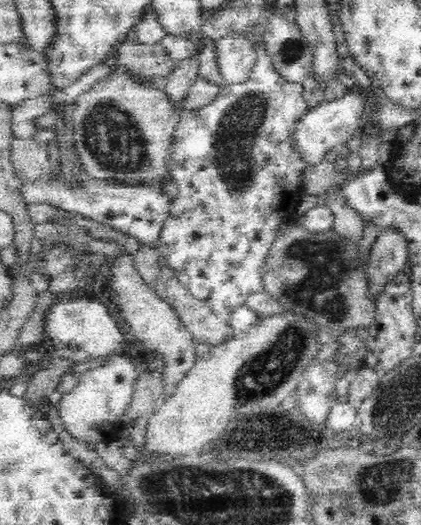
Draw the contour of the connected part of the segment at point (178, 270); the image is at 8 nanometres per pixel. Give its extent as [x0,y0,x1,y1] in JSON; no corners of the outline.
[159,47,310,319]

